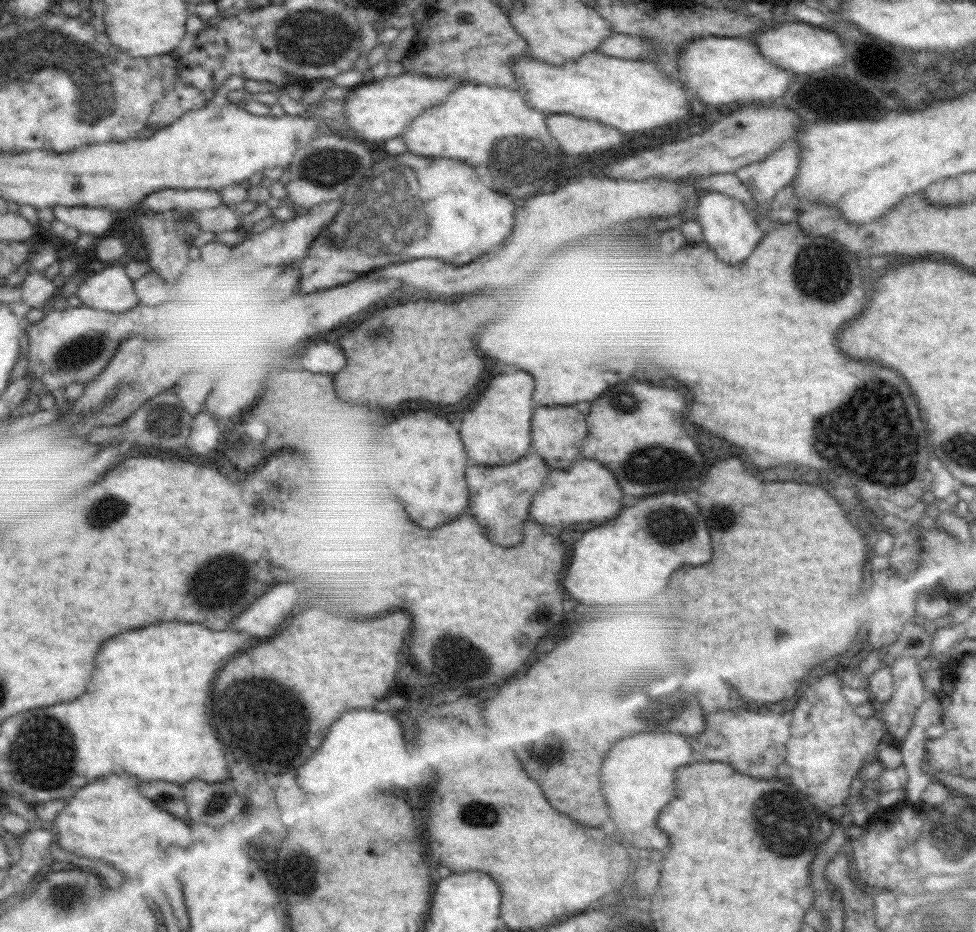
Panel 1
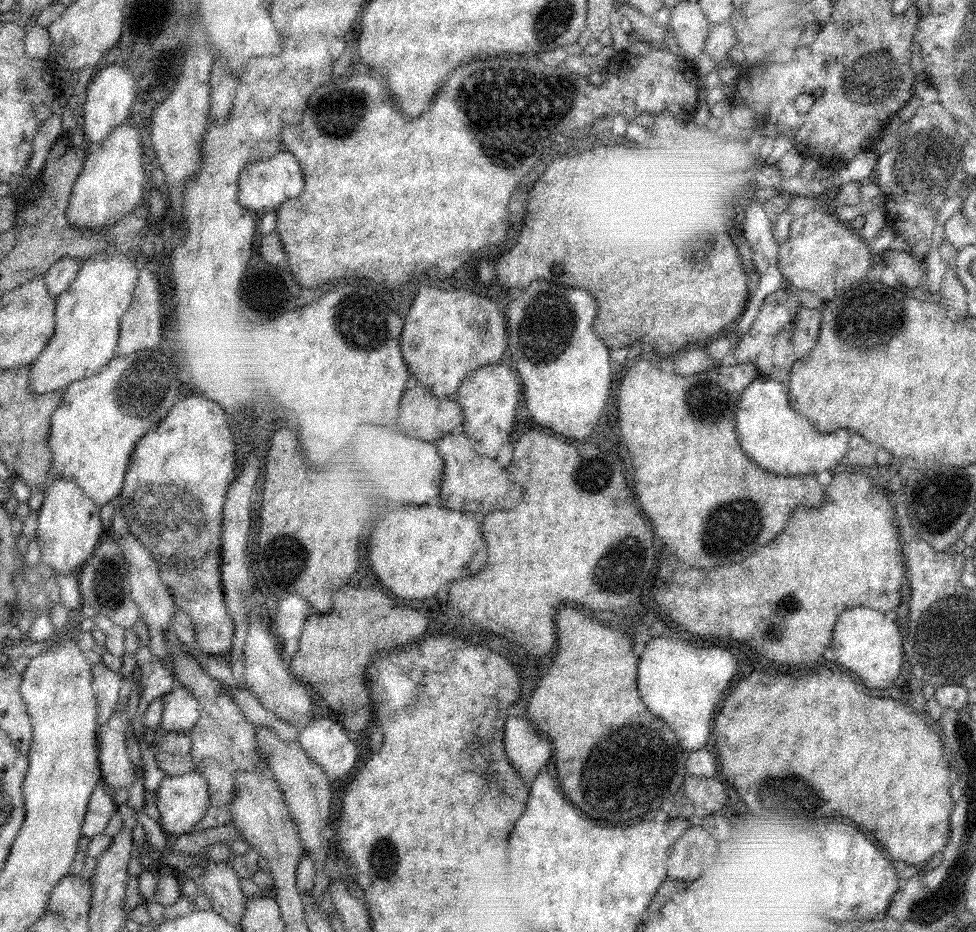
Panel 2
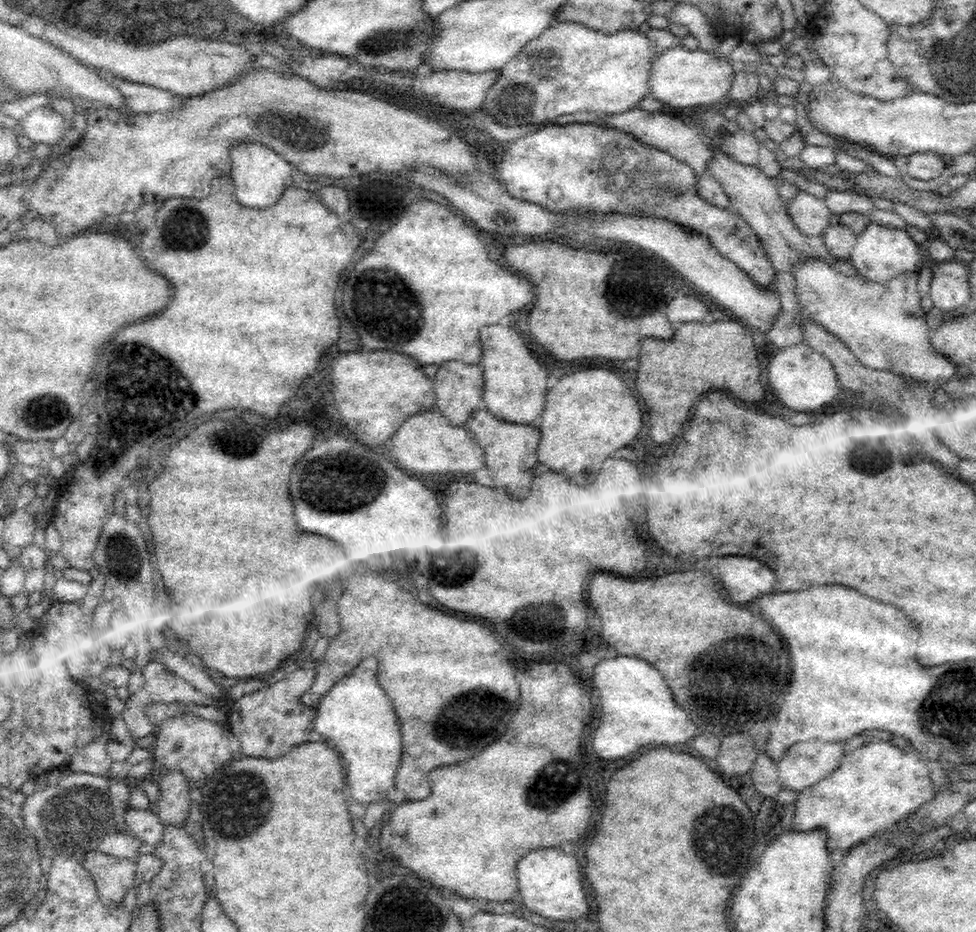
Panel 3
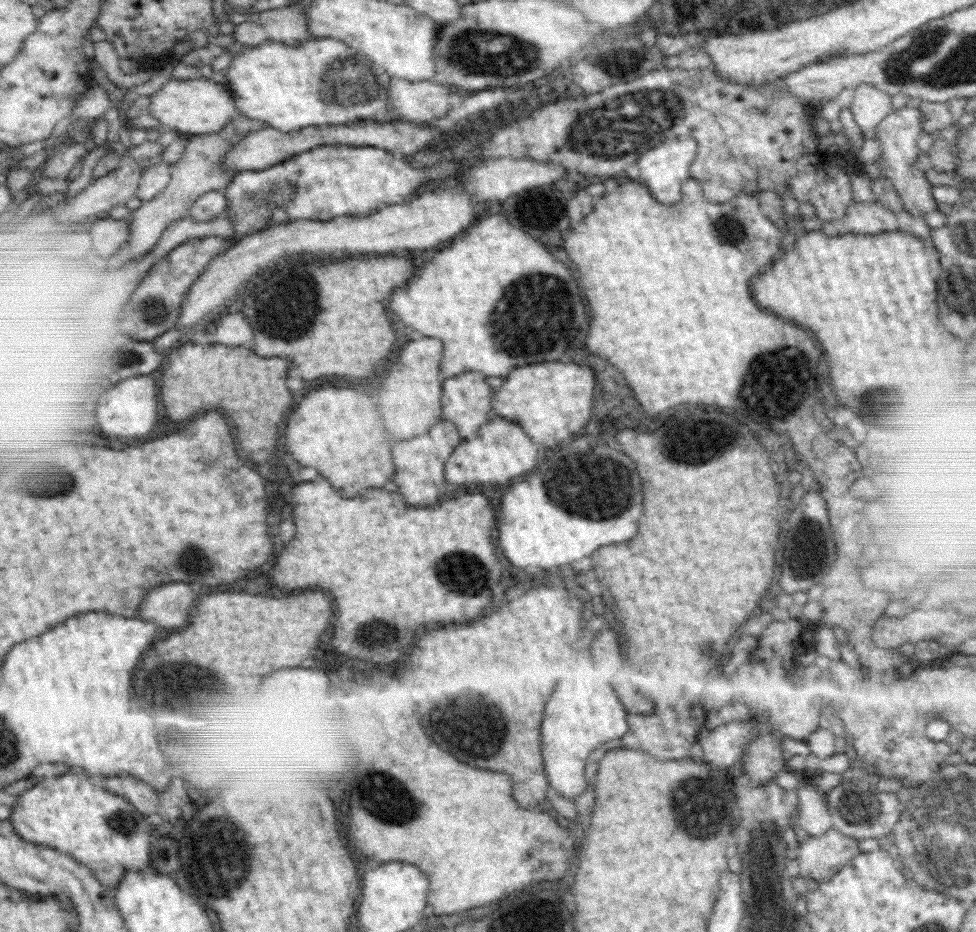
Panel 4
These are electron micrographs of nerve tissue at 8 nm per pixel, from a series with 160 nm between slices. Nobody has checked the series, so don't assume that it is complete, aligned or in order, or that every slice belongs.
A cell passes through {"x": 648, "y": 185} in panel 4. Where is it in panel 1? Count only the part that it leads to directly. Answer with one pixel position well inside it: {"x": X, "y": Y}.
{"x": 729, "y": 230}

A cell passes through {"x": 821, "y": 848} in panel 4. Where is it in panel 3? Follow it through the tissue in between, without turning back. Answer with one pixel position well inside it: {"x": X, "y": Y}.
{"x": 112, "y": 877}

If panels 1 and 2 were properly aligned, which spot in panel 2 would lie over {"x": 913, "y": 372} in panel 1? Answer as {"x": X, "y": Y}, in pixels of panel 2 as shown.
{"x": 460, "y": 57}

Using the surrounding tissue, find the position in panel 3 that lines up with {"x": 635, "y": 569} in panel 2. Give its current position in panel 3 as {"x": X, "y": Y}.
{"x": 541, "y": 636}

